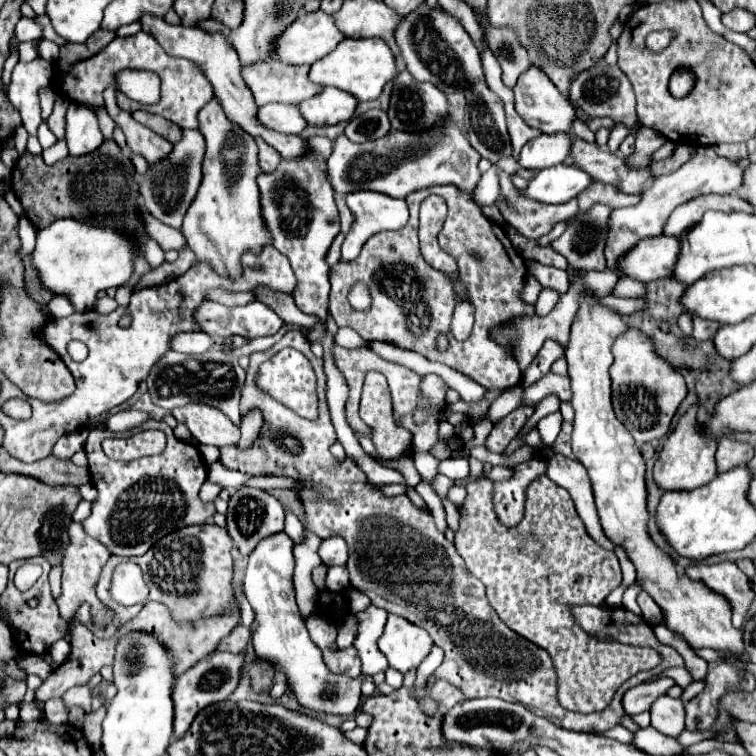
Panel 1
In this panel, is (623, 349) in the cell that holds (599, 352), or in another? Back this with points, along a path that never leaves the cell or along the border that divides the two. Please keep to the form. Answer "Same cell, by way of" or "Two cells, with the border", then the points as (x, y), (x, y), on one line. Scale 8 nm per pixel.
Two cells, with the border (627, 326), (626, 331), (612, 345), (614, 362), (609, 370), (612, 407), (620, 423), (627, 429)

